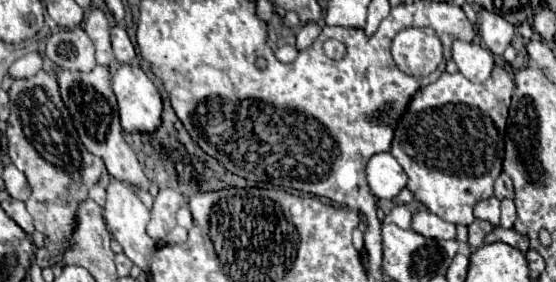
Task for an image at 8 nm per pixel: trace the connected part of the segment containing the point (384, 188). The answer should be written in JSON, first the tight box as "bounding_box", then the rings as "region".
{"bounding_box":[366,153,406,199],"region":[[[376,153],[366,165],[368,185],[374,197],[394,199],[406,187],[406,173],[390,153]]]}

